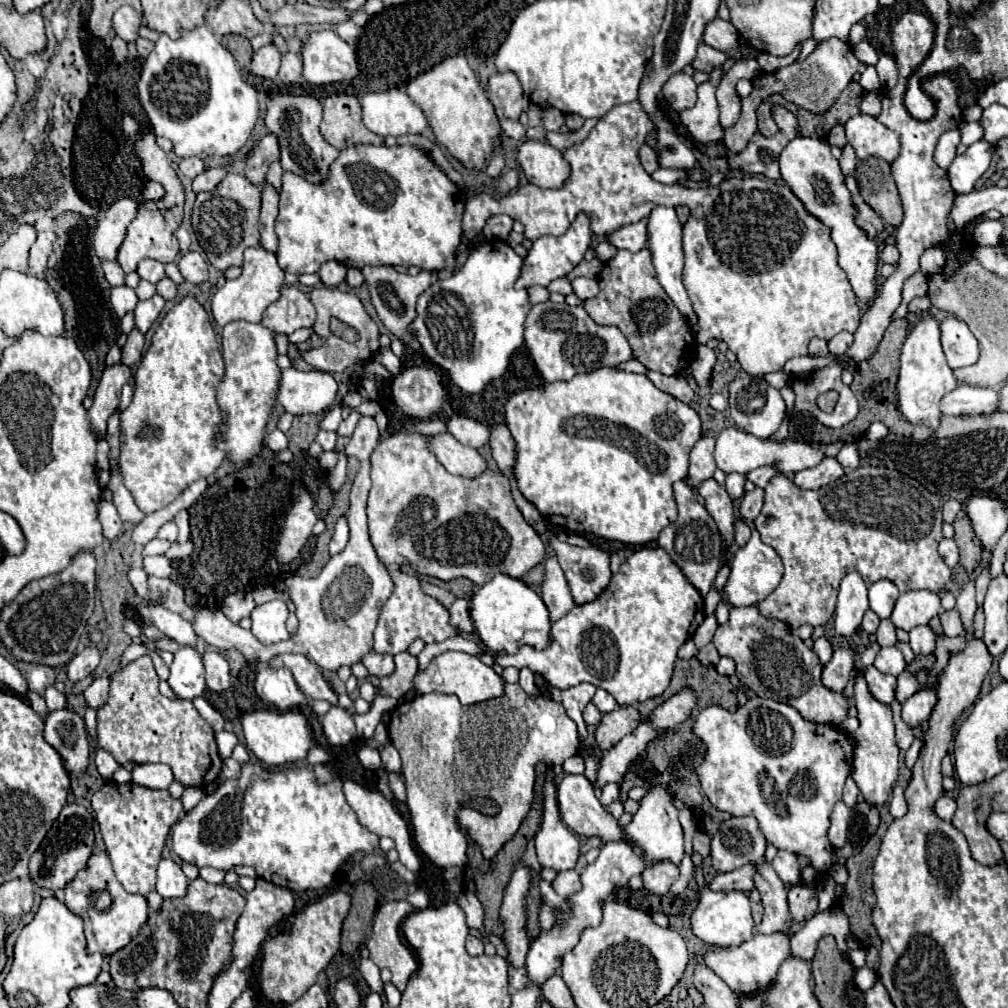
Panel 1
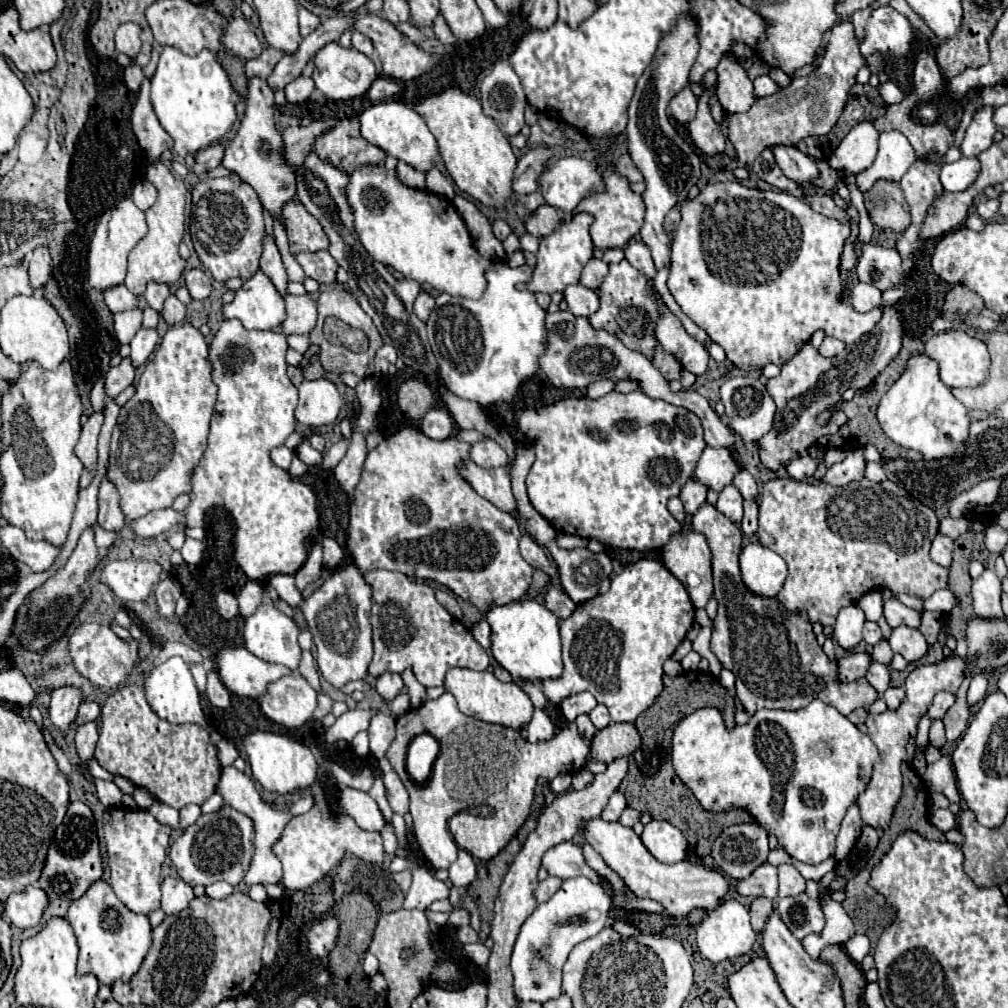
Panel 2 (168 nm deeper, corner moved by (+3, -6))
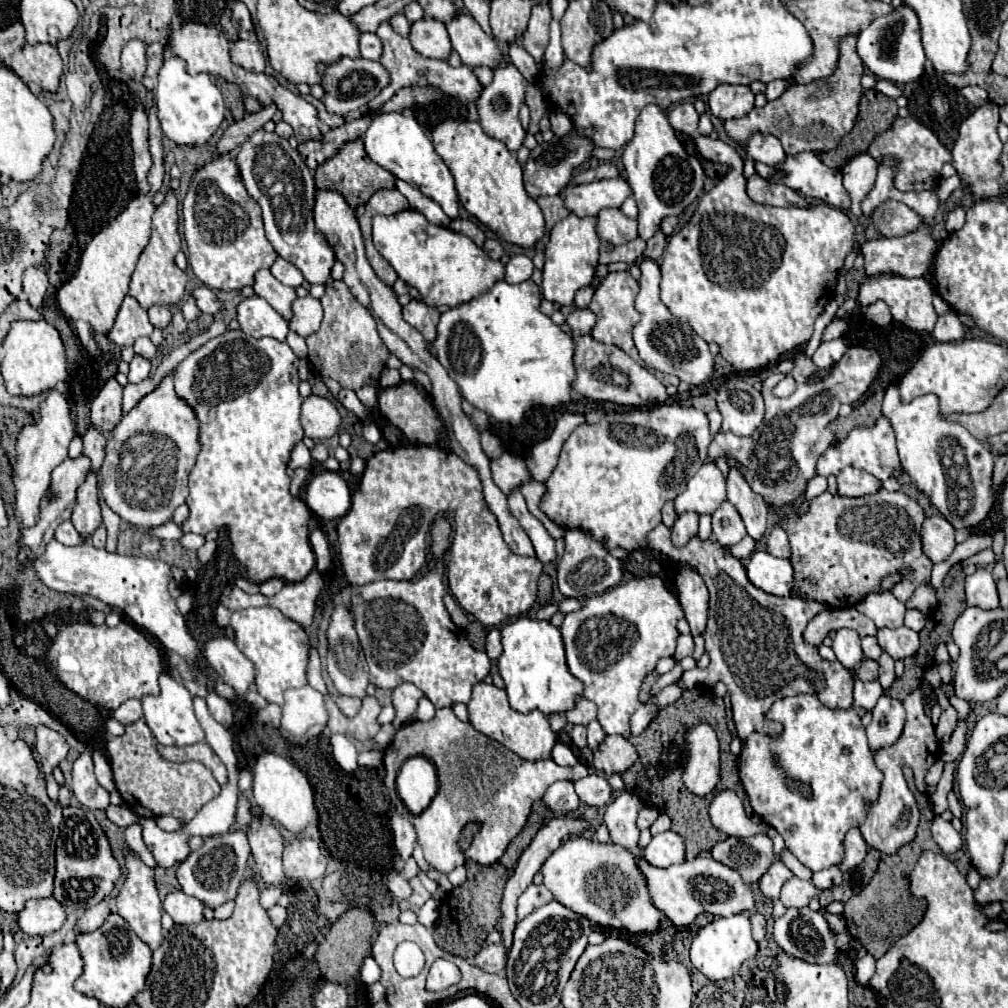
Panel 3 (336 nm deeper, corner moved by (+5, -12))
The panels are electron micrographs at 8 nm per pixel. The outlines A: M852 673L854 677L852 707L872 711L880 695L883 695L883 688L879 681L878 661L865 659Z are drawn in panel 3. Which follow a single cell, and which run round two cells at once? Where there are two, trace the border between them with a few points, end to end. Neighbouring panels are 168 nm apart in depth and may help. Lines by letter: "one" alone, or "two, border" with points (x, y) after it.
A: two, border (854, 678), (856, 676), (864, 681), (878, 681)

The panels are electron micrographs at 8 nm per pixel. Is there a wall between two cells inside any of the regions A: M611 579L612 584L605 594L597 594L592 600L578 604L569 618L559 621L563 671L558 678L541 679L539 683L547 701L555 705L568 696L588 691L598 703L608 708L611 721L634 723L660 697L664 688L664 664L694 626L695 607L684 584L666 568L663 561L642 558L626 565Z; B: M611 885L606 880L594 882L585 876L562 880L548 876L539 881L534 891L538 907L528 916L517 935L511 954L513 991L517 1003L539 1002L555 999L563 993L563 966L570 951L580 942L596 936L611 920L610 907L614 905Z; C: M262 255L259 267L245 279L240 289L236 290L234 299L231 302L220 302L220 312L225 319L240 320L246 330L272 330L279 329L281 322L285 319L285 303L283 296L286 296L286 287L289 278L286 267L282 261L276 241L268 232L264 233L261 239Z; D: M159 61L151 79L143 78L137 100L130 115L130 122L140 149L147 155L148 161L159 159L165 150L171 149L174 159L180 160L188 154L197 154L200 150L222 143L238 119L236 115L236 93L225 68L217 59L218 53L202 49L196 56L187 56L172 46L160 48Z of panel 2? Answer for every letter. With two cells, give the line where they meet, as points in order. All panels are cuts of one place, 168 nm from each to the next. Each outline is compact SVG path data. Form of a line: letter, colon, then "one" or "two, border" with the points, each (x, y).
A: one
B: two, border (563, 881), (546, 901), (539, 903)
C: two, border (259, 266), (271, 281), (282, 296)
D: two, border (150, 79), (149, 100), (159, 124), (171, 137), (171, 148)

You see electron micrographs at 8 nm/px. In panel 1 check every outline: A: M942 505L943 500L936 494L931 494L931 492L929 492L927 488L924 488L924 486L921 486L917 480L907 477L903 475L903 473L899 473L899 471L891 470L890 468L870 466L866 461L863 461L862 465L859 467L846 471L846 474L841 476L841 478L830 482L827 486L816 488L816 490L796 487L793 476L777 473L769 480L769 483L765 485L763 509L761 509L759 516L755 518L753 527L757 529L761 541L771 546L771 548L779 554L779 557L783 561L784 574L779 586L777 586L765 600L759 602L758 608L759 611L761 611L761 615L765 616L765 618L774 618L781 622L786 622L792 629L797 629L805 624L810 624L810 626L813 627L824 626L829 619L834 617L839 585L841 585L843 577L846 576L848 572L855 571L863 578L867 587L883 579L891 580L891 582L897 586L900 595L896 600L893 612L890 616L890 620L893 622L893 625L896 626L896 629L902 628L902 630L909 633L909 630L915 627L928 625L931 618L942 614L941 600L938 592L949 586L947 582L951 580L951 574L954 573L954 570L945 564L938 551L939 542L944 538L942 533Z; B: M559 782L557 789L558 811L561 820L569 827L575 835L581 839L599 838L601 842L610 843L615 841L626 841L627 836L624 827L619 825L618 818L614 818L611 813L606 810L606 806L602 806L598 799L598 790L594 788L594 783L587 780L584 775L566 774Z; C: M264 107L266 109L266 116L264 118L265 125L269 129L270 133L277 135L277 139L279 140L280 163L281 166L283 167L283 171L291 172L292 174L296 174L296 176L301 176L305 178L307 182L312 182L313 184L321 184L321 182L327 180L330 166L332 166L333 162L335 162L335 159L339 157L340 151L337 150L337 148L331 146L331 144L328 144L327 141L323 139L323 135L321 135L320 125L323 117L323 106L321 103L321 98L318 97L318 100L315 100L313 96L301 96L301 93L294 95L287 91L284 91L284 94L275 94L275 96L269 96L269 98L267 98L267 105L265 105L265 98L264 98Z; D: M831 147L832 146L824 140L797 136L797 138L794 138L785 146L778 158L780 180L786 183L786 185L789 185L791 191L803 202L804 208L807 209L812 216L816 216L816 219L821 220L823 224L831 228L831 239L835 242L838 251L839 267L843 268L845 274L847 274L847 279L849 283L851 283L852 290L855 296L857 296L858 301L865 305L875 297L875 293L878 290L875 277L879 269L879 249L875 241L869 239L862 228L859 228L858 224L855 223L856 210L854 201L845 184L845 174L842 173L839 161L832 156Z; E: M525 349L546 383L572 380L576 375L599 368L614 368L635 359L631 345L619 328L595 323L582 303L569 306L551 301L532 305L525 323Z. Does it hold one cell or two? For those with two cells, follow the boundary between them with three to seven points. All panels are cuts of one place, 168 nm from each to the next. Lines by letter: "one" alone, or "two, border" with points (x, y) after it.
A: two, border (900, 593), (917, 589), (928, 589), (937, 593)
B: one
C: one
D: one
E: one

